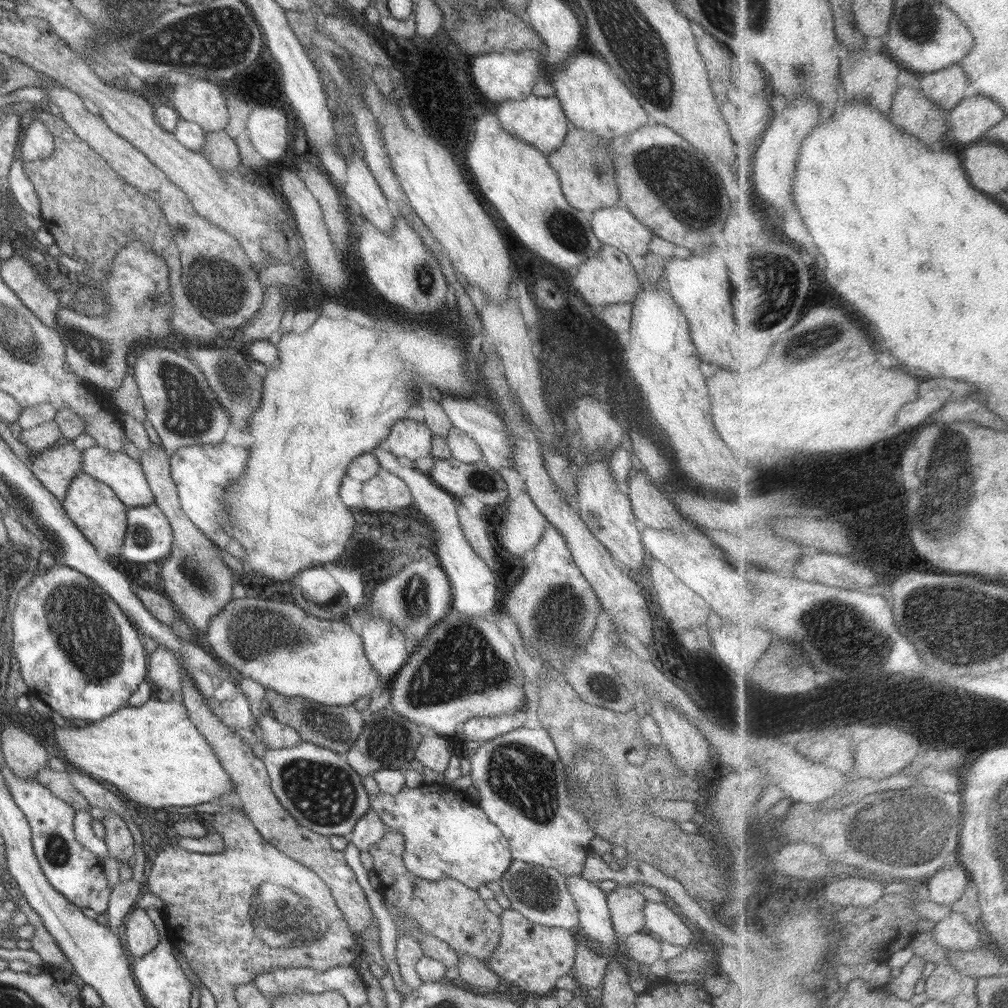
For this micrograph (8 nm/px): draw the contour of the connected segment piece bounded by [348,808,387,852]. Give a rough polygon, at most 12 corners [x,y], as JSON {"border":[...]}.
{"border":[[370,808],[348,835],[361,852],[377,844],[386,832],[378,812]]}

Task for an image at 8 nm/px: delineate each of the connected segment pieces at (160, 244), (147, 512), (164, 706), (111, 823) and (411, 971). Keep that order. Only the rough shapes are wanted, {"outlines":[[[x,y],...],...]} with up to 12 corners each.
{"outlines":[[[62,118],[50,158],[24,162],[62,254],[102,283],[130,241],[170,267],[170,324],[212,341],[217,325],[188,298],[174,233]],[[153,503],[128,507],[121,555],[130,562],[164,560],[173,534]],[[179,698],[56,725],[60,756],[126,800],[234,794]],[[104,811],[109,857],[128,863],[134,840],[122,816]],[[410,935],[396,940],[396,960],[404,983],[419,988],[416,971],[424,955],[421,944]]]}

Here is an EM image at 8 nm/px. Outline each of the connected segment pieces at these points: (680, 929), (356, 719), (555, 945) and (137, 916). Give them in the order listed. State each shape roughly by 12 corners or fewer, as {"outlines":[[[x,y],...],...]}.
{"outlines":[[[648,901],[645,931],[684,948],[694,930],[671,903]],[[265,688],[271,714],[302,740],[347,753],[365,720],[328,706]],[[500,914],[486,964],[545,995],[572,970],[573,930]],[[135,907],[126,920],[126,950],[132,960],[160,942],[158,928]]]}

